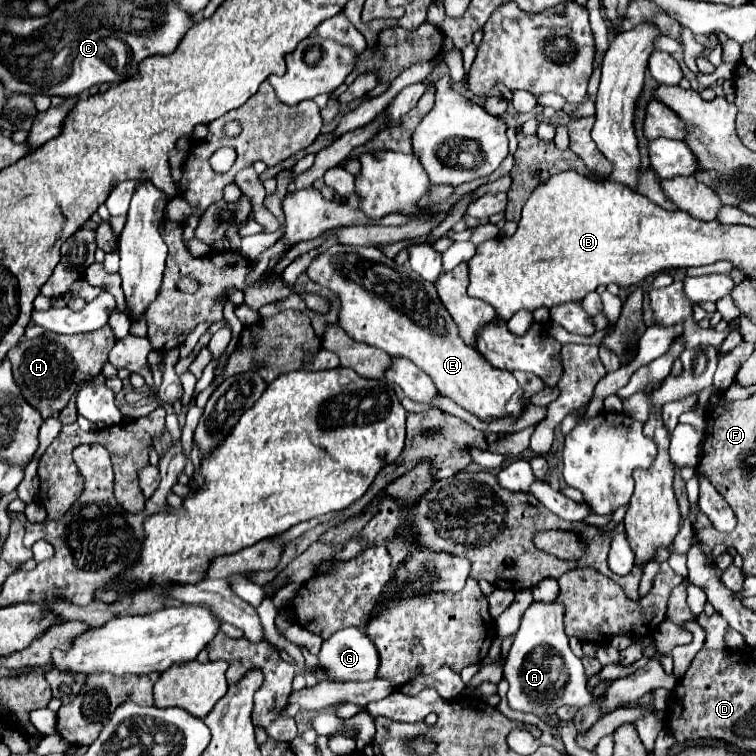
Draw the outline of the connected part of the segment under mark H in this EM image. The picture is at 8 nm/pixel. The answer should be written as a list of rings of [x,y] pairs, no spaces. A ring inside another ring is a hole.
[[[105,324],[95,332],[73,334],[73,336],[45,332],[39,338],[25,340],[19,346],[11,348],[7,358],[13,364],[13,378],[17,380],[29,404],[37,408],[43,418],[49,418],[59,414],[67,406],[69,398],[77,392],[77,386],[83,384],[85,378],[97,376],[101,372],[115,340],[117,338],[109,324]]]

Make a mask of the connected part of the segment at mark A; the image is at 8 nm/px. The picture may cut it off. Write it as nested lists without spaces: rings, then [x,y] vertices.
[[[557,600],[533,602],[527,608],[503,668],[503,676],[509,682],[507,702],[513,710],[541,716],[541,714],[553,714],[561,706],[583,708],[593,702],[593,696],[587,690],[583,664],[569,648],[563,616],[565,608]]]

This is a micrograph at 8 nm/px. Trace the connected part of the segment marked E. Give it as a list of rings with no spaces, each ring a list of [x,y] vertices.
[[[335,244],[325,254],[321,254],[317,260],[313,260],[311,266],[307,268],[307,276],[313,282],[317,282],[323,288],[329,288],[331,292],[335,292],[341,298],[339,326],[353,340],[381,348],[391,358],[411,360],[415,366],[419,366],[423,372],[427,372],[433,378],[437,390],[443,396],[451,398],[455,404],[459,404],[461,408],[465,408],[467,412],[471,412],[473,416],[477,416],[483,422],[491,422],[493,418],[507,418],[507,416],[517,420],[523,414],[527,404],[523,400],[523,388],[517,384],[515,376],[511,372],[493,368],[485,360],[485,356],[481,356],[475,348],[467,346],[461,340],[457,326],[453,324],[453,318],[449,316],[449,312],[445,308],[441,308],[441,300],[437,296],[435,284],[423,280],[413,270],[411,270],[411,278],[407,278],[403,274],[405,272],[401,270],[401,266],[395,264],[395,260],[383,256],[381,250],[375,246],[357,248],[357,246]]]

